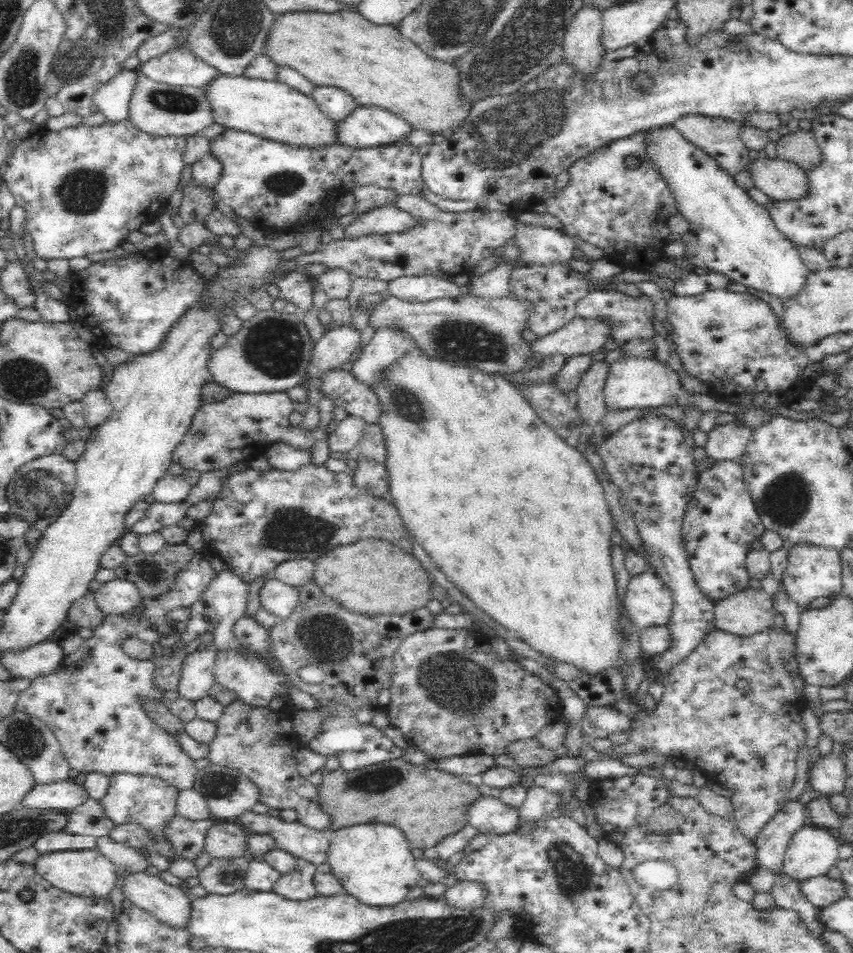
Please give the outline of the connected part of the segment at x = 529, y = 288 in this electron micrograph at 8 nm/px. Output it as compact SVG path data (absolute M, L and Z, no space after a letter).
M600 258L591 262L590 270L581 273L568 268L568 264L561 262L550 262L540 264L539 262L526 262L517 269L511 269L508 276L510 294L516 299L528 301L530 314L527 315L527 326L535 336L542 337L562 329L562 326L572 322L575 318L575 310L578 301L584 298L592 288L598 288L598 282L607 280L615 274L623 272L618 262L607 258Z

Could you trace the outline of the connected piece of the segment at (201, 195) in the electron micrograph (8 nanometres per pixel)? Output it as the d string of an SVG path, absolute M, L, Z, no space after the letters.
M190 182L183 188L183 196L179 206L179 215L184 224L200 221L204 224L213 209L212 198L208 195L211 188L200 187Z

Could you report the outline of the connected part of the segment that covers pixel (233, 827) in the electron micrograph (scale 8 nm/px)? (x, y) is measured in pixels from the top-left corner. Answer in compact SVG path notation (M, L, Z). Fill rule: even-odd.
M221 820L205 835L204 849L212 858L244 856L247 836L247 830L240 824Z

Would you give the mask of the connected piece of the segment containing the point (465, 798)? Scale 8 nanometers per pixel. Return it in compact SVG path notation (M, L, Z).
M402 757L353 771L344 770L342 767L331 771L324 770L317 789L321 810L331 819L330 833L359 823L385 823L402 830L411 848L423 851L434 847L442 838L455 834L468 825L466 814L469 806L482 797L476 785L459 775L434 768L433 760L428 760L424 765L415 765Z

